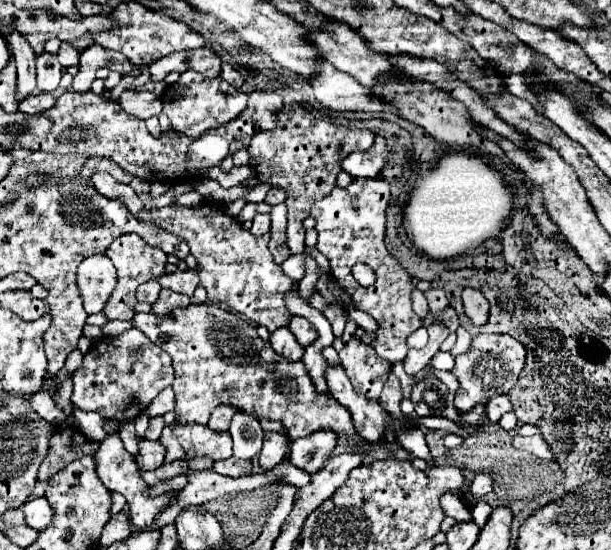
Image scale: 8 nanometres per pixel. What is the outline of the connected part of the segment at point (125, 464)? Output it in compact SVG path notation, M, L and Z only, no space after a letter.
M108 434L100 442L100 448L98 448L94 458L96 458L96 464L98 464L98 476L108 486L108 490L120 492L122 496L126 496L128 506L130 506L130 520L138 530L148 530L154 524L154 520L160 514L160 510L164 510L164 506L168 506L170 498L176 496L176 494L166 494L164 498L148 498L148 484L142 480L132 454L128 454L124 450L122 440L120 440L118 434Z

